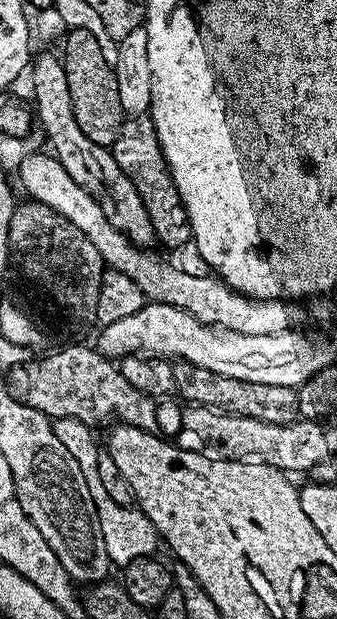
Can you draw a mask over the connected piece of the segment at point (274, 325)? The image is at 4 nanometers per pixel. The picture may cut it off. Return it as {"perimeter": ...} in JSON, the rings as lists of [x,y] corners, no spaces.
{"perimeter":[[[50,153],[44,155],[31,155],[19,163],[19,179],[28,191],[30,198],[36,203],[49,205],[65,221],[77,225],[89,241],[101,253],[104,264],[112,271],[125,273],[125,277],[133,277],[141,289],[141,293],[152,303],[173,305],[185,313],[189,313],[207,327],[215,327],[221,331],[232,331],[245,335],[264,335],[289,331],[300,326],[303,315],[298,306],[279,299],[250,299],[248,295],[240,295],[233,288],[227,286],[214,274],[194,275],[179,270],[174,262],[162,263],[155,255],[142,255],[140,248],[132,243],[113,225],[109,225],[109,217],[101,209],[101,205],[59,163],[58,159]]]}

